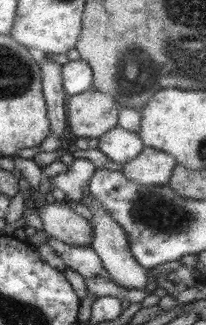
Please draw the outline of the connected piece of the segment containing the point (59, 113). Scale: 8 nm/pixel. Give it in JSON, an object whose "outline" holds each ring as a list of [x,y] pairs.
{"outline":[[[47,59],[39,67],[51,134],[60,137],[68,128],[65,104],[69,97],[62,84],[62,65]]]}

